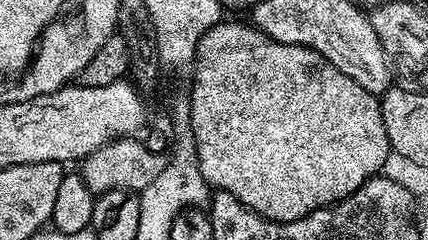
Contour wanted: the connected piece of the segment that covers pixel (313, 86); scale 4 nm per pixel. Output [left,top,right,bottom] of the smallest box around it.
[189,20,392,221]

